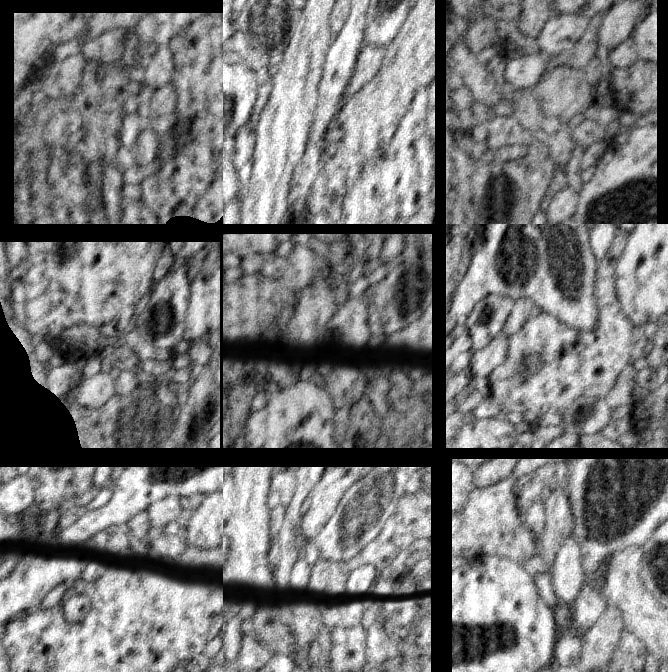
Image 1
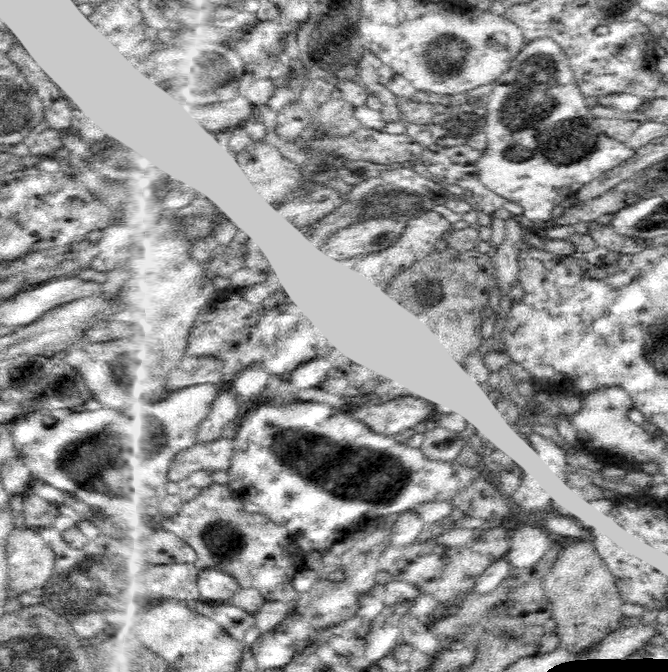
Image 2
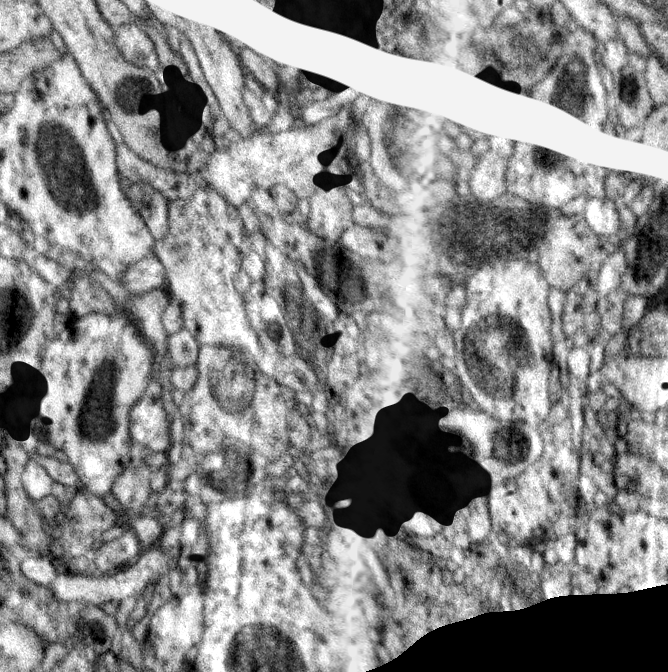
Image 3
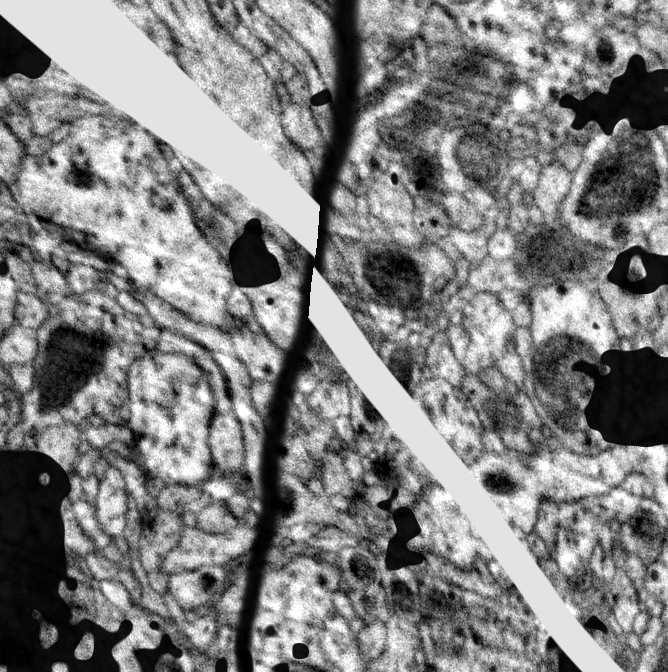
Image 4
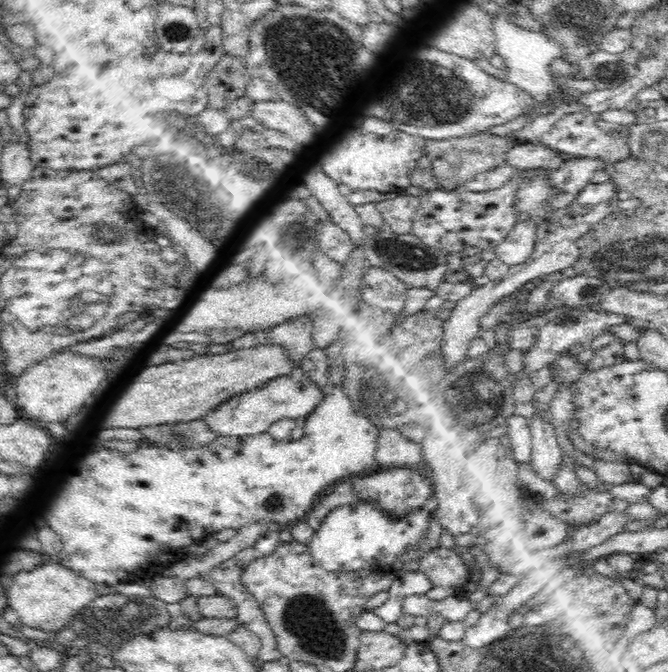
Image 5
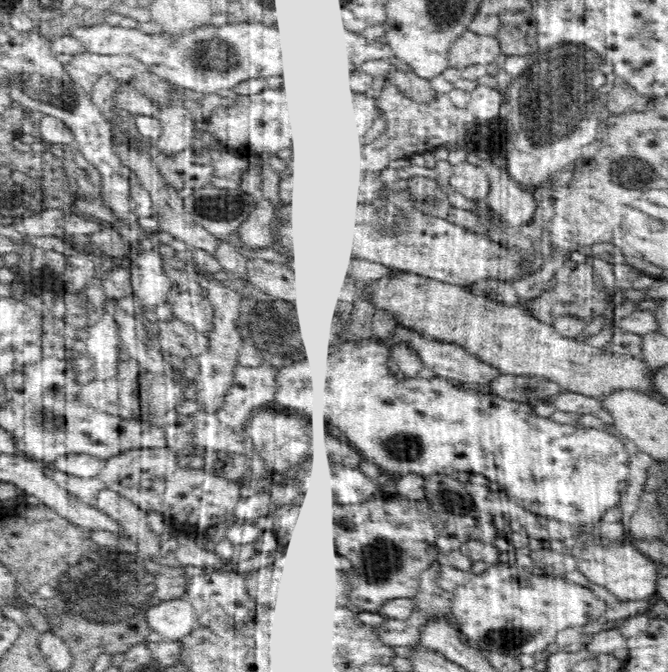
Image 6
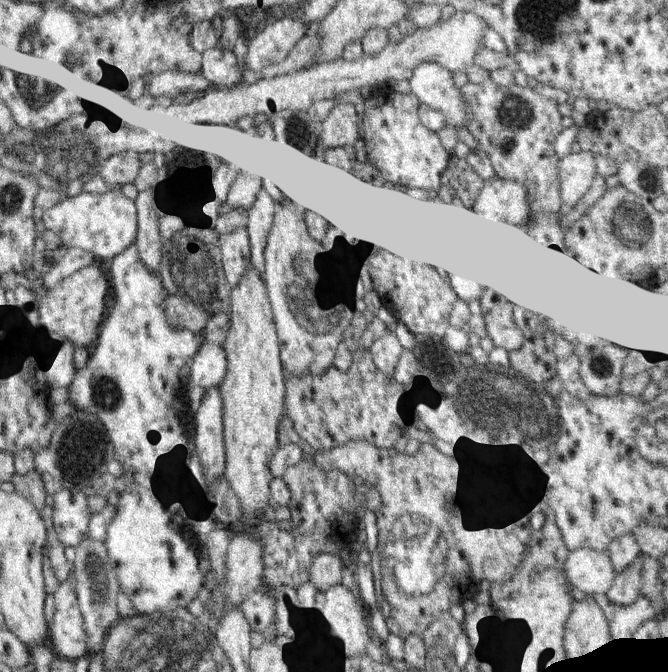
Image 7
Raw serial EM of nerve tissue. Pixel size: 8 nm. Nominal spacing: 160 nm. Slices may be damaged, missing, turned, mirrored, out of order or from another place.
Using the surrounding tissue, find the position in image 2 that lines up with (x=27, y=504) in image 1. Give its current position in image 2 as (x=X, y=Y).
(x=521, y=550)

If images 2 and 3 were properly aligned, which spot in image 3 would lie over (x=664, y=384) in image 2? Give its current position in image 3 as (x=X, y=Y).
(x=224, y=663)

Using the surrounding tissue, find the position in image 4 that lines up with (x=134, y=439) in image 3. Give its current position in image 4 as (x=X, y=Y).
(x=220, y=467)

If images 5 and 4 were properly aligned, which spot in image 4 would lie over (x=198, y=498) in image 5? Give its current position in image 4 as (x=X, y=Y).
(x=150, y=243)

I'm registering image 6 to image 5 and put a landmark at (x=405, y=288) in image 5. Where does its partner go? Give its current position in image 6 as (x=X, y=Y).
(x=231, y=240)

